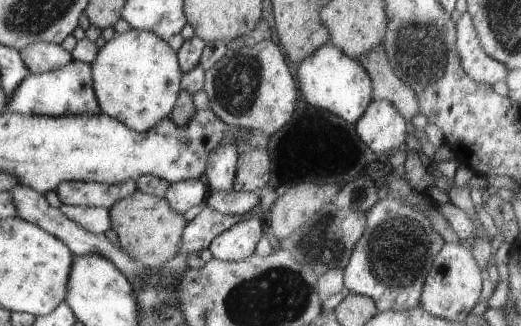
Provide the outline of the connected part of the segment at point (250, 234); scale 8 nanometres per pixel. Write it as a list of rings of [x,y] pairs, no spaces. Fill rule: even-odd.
[[[260,216],[240,219],[230,229],[214,237],[208,249],[214,259],[232,262],[242,261],[255,254],[261,238],[267,233]]]

